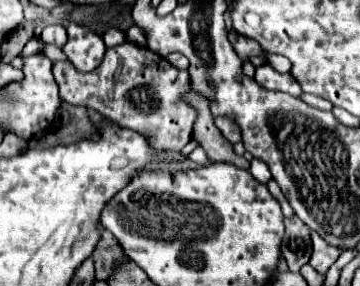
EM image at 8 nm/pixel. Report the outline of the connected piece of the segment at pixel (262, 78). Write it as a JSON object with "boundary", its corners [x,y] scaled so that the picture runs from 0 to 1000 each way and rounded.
{"boundary":[[[722,227],[711,234],[706,276],[733,304],[733,311],[756,311],[756,318],[789,318],[806,325],[817,339],[828,339],[839,325],[828,283],[817,283],[817,269],[806,269],[806,255],[772,255],[761,234],[750,227]]]}

